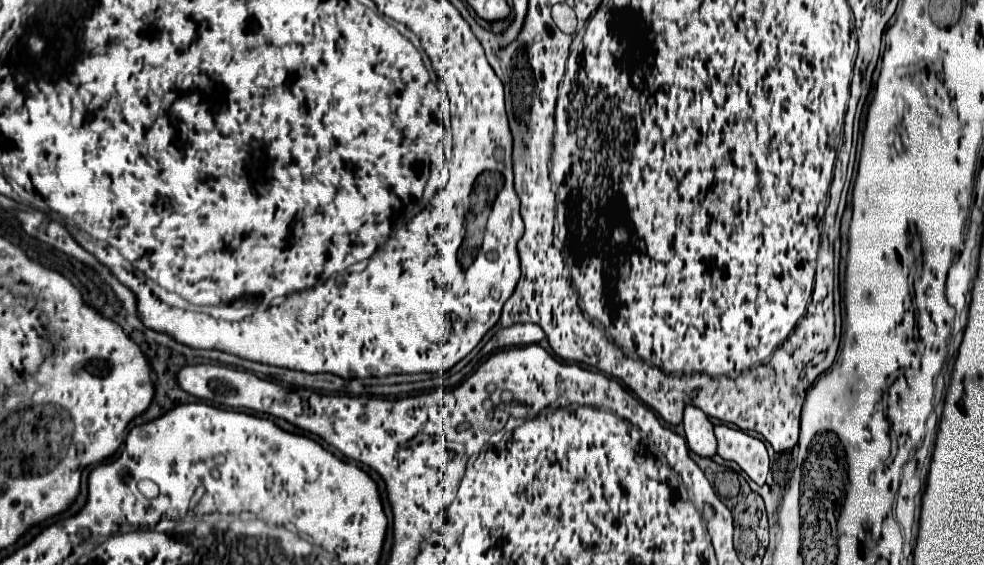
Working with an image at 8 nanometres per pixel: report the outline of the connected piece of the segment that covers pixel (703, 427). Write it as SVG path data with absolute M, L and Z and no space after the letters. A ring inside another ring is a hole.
M686 405L684 409L684 433L686 433L686 441L688 447L702 455L702 457L712 457L716 455L716 437L714 437L714 429L710 419L704 415L704 411L696 409L694 405Z

